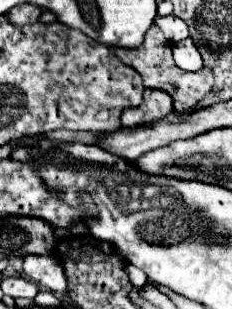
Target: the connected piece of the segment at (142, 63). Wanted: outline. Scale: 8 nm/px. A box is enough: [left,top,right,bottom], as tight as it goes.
[115,25,213,113]

